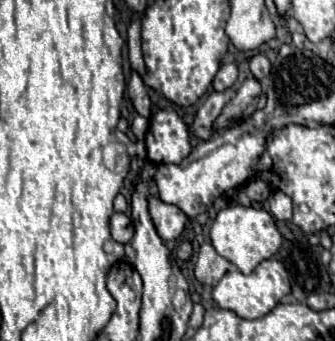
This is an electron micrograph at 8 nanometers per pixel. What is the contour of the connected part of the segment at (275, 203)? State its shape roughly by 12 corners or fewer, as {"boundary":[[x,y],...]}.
{"boundary":[[283,192],[269,196],[269,212],[291,220],[291,200]]}

